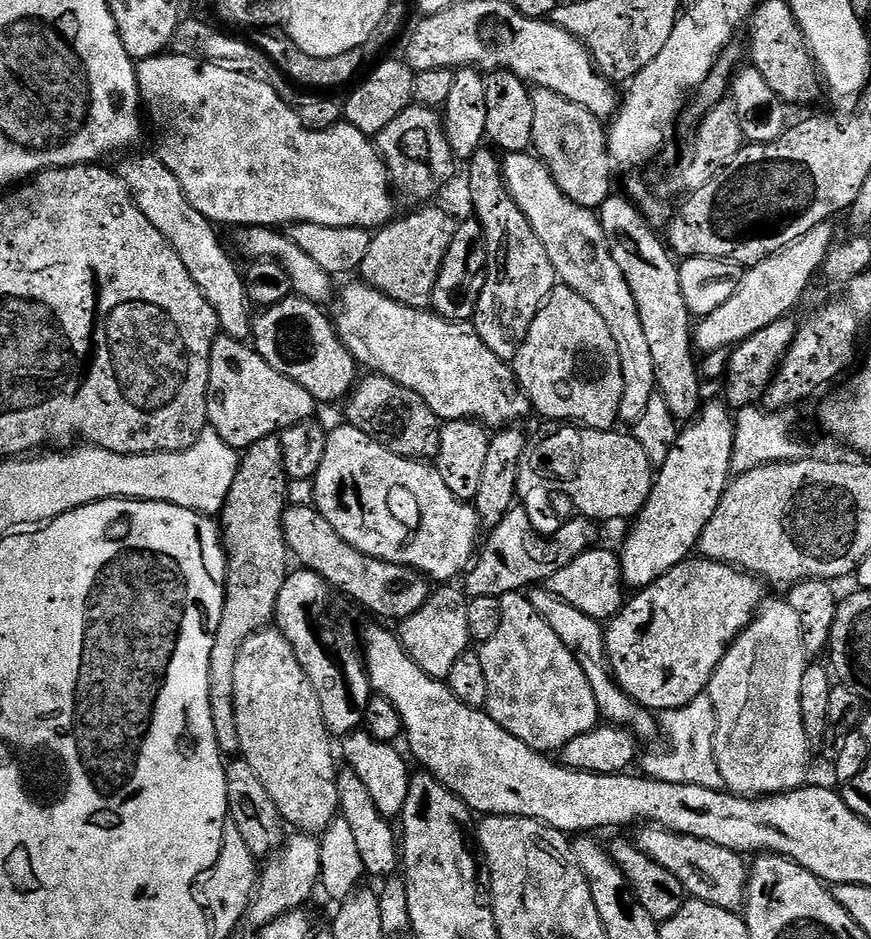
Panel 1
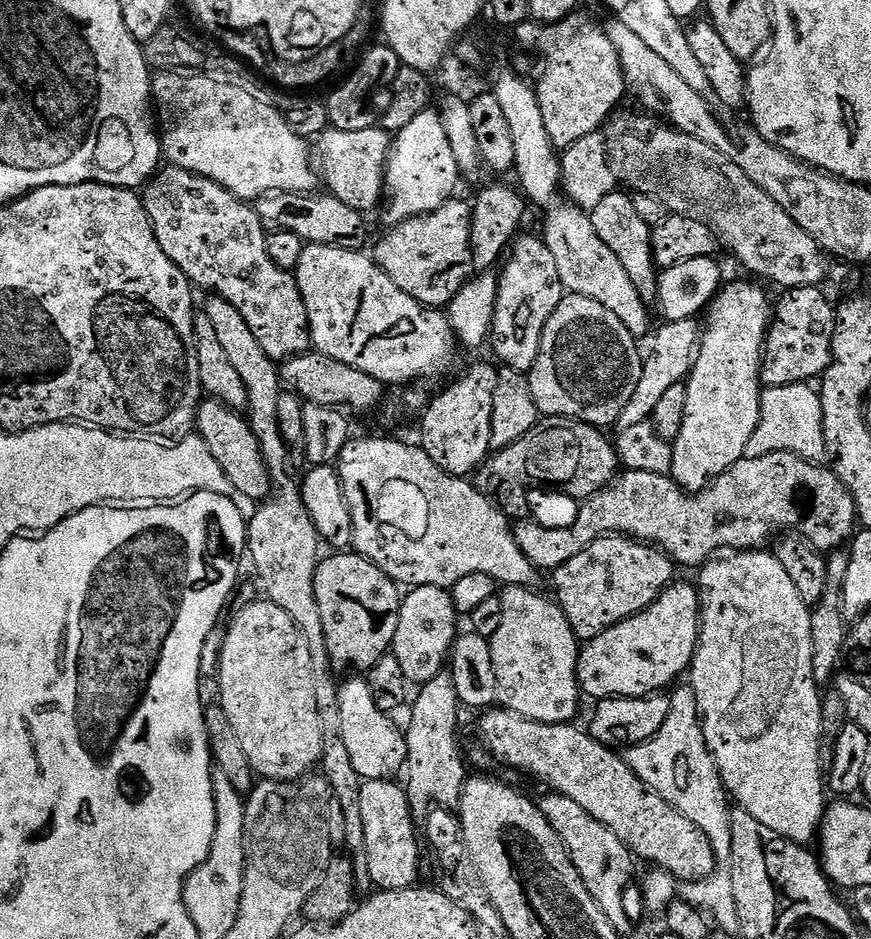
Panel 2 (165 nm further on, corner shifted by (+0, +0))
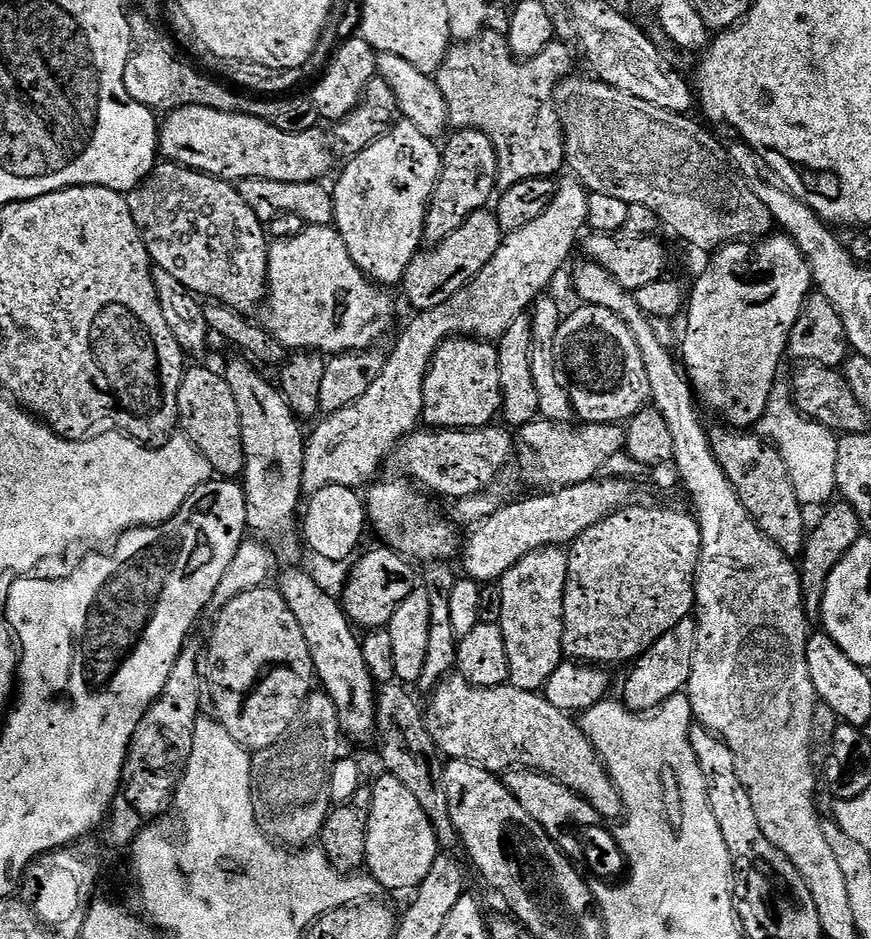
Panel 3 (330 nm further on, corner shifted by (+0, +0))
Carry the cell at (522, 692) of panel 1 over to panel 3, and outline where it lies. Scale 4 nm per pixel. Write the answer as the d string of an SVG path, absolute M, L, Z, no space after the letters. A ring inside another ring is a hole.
M563 547L543 548L518 562L498 581L502 594L500 629L506 642L508 683L527 692L540 692L565 659L562 646L564 591L568 554Z

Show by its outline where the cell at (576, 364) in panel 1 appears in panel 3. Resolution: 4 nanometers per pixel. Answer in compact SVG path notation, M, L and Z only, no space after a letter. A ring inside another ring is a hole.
M597 304L579 307L561 319L554 338L556 366L570 394L573 413L585 424L623 425L649 407L652 399L642 350L638 350L630 326L618 314Z

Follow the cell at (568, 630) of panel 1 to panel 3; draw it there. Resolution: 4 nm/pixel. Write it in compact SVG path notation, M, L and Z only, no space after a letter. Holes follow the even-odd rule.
M381 479L367 489L366 511L371 531L373 528L384 539L381 541L387 547L394 549L395 552L403 553L409 561L451 561L451 556L455 552L457 555L462 544L461 537L456 537L455 530L457 529L447 519L444 521L432 516L432 508L428 505L427 495L417 491L407 479L395 479L384 481Z

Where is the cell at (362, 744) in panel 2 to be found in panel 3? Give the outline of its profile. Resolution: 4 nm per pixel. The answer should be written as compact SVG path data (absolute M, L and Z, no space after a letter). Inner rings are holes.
M300 566L284 570L278 590L290 606L290 614L294 614L294 618L298 618L298 626L302 626L302 638L306 638L306 646L310 650L315 679L334 702L341 733L347 739L349 736L352 740L371 741L376 730L378 688L370 670L366 670L361 637L344 612L343 603L337 597L335 600L310 573L303 572Z

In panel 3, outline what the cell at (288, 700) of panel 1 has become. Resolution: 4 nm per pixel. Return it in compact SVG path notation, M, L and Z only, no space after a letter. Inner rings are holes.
M272 586L238 594L232 602L226 602L222 611L215 613L214 620L216 625L203 655L210 665L209 684L216 707L215 719L243 748L255 750L270 746L281 740L296 723L305 698L314 688L314 669L306 638L302 638L302 626L298 626L298 618L290 614L290 606L279 590Z

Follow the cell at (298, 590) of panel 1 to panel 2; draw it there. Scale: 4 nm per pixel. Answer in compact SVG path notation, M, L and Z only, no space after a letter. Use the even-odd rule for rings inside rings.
M340 550L328 555L321 559L314 574L314 598L318 600L318 611L322 614L328 657L332 660L333 669L357 668L360 671L357 673L364 674L374 666L374 662L378 662L378 658L391 653L394 630L398 630L402 588L374 562L359 556L354 550Z

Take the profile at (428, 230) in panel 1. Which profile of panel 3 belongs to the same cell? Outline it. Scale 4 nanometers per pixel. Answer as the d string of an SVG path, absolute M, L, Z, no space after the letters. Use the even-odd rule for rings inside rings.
M480 208L454 234L441 244L433 244L417 252L416 256L406 266L406 274L402 281L404 296L413 304L416 312L434 310L434 306L442 306L446 298L454 298L458 290L462 290L478 273L484 269L486 262L498 254L506 233L500 229L500 223L495 211Z

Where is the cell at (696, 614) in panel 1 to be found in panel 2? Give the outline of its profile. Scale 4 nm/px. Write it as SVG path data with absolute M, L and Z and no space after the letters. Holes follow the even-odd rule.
M673 582L646 610L610 626L610 630L602 630L602 634L598 634L592 640L583 641L576 671L581 693L585 697L593 696L593 701L596 702L618 700L621 696L655 696L661 690L668 690L664 688L670 687L683 672L685 675L691 669L699 640L700 593L697 585Z

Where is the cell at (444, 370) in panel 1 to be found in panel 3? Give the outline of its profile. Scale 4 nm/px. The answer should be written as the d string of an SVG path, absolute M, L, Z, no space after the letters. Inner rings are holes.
M306 226L294 238L269 243L268 294L262 324L288 350L362 352L380 342L376 340L392 328L396 312L384 292L358 270L335 227Z

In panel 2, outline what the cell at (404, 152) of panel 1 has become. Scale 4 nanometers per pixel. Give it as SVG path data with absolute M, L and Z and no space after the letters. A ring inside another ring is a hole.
M383 126L370 130L338 130L329 127L327 132L314 140L314 164L321 181L328 183L327 191L354 206L354 210L368 214L371 208L379 209L386 196L384 187L384 166L393 137Z

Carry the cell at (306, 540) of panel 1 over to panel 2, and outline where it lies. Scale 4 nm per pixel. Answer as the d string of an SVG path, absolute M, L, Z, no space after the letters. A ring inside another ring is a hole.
M204 398L196 410L195 435L203 438L206 450L214 454L218 466L222 466L226 478L234 482L234 490L246 494L246 498L260 502L267 497L270 491L270 473L254 430L249 426L247 419L239 411L227 408L224 403L215 398Z

